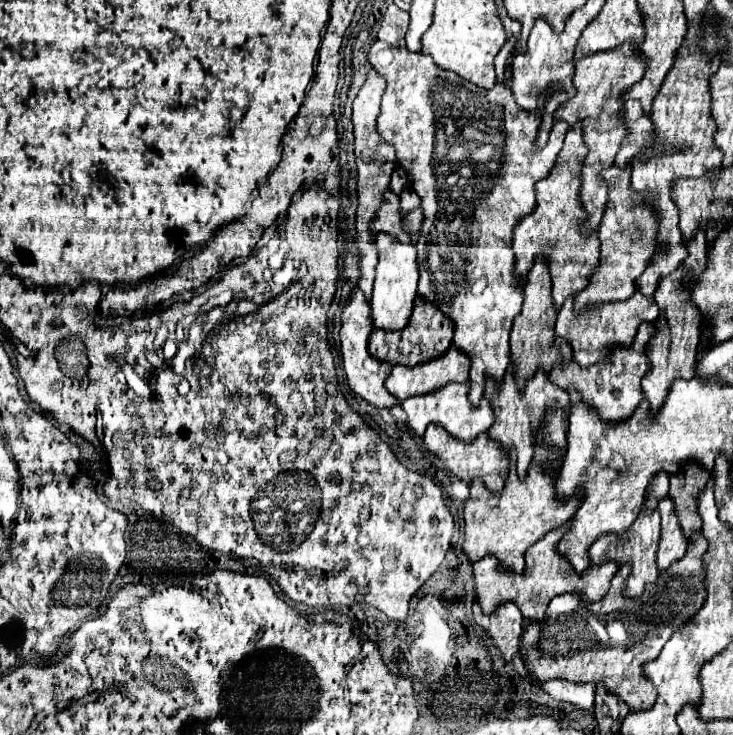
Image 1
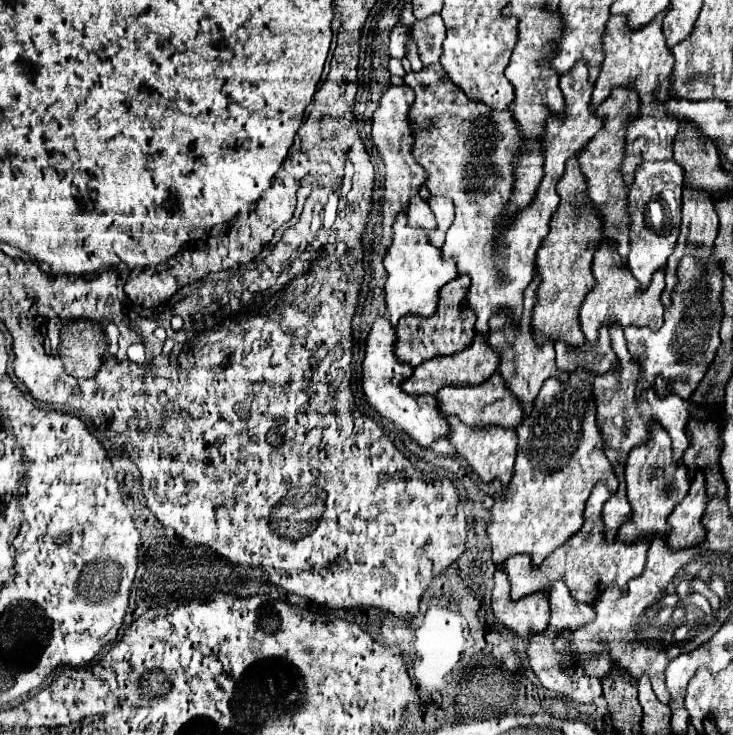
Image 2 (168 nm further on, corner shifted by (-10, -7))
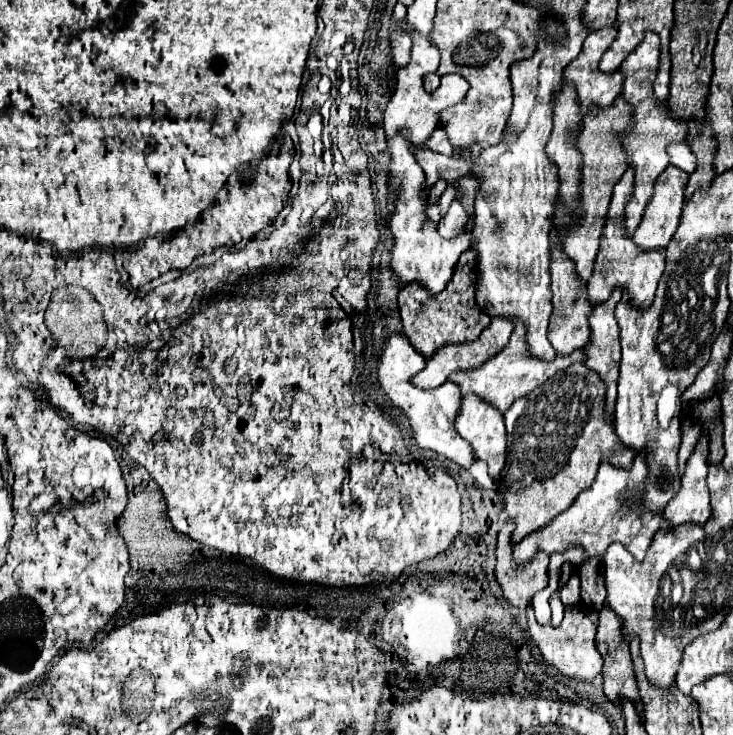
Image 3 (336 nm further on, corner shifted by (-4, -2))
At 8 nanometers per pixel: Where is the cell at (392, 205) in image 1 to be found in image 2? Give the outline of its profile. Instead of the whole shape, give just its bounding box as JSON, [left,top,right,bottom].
[408,195,438,229]

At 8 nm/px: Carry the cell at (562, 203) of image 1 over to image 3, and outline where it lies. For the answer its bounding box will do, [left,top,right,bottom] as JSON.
[620,34,688,238]

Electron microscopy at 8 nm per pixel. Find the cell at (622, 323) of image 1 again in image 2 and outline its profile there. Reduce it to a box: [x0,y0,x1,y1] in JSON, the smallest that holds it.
[580,239,666,343]

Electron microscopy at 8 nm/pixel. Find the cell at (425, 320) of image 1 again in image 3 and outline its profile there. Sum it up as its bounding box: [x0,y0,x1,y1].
[398,250,490,358]

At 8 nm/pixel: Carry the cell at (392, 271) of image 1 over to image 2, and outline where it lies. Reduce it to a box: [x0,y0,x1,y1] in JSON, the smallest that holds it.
[384,211,458,325]

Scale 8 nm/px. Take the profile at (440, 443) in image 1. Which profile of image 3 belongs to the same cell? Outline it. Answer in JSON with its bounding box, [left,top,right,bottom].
[454,394,506,480]

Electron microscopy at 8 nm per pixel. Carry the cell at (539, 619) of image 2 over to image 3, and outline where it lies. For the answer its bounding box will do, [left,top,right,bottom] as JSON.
[494,522,548,610]

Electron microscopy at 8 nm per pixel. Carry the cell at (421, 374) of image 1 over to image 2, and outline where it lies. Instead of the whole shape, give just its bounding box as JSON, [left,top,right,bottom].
[402,335,500,395]

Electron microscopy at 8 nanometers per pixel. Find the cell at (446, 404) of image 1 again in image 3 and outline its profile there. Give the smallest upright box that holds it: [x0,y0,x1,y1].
[448,322,560,412]

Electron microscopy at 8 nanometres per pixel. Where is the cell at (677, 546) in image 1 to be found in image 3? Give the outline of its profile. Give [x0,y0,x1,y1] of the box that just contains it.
[664,436,712,526]

